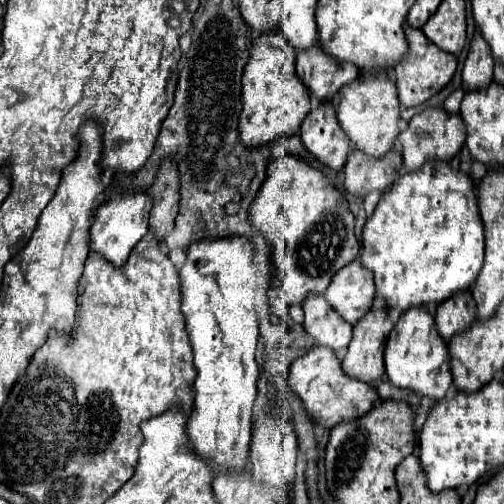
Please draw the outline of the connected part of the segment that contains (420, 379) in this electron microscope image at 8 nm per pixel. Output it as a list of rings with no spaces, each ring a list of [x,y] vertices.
[[[406,310],[406,314],[400,314],[396,326],[392,328],[386,352],[384,352],[384,364],[386,374],[394,386],[410,388],[422,396],[440,400],[446,396],[452,374],[450,374],[450,354],[448,344],[438,338],[438,330],[434,330],[434,316],[430,310]]]

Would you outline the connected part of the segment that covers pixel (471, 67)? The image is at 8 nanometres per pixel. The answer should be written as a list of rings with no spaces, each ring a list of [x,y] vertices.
[[[476,30],[464,70],[462,70],[464,88],[474,90],[474,88],[488,86],[492,82],[492,66],[494,66],[494,58],[490,54],[490,46],[486,46],[486,40]]]

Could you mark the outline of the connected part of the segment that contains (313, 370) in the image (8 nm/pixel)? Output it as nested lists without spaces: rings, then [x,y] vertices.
[[[312,346],[302,358],[294,360],[290,368],[288,388],[304,402],[306,414],[326,428],[332,428],[342,420],[354,420],[366,414],[370,406],[380,400],[374,386],[366,386],[366,382],[354,382],[354,378],[346,378],[346,374],[342,374],[340,358],[332,350],[326,350],[326,346]]]

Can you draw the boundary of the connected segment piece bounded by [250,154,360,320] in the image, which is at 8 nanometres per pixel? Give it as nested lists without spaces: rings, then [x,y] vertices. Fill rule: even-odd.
[[[284,154],[280,158],[274,158],[268,168],[266,168],[266,180],[260,186],[260,192],[250,208],[250,222],[254,228],[268,240],[268,244],[274,248],[272,252],[272,262],[274,262],[274,272],[282,280],[282,290],[270,288],[270,308],[272,312],[286,320],[290,316],[290,306],[300,304],[308,292],[324,292],[332,280],[332,276],[356,260],[360,244],[354,236],[354,214],[350,212],[346,196],[334,188],[334,184],[316,168],[308,166],[304,160],[300,160],[294,154]]]

